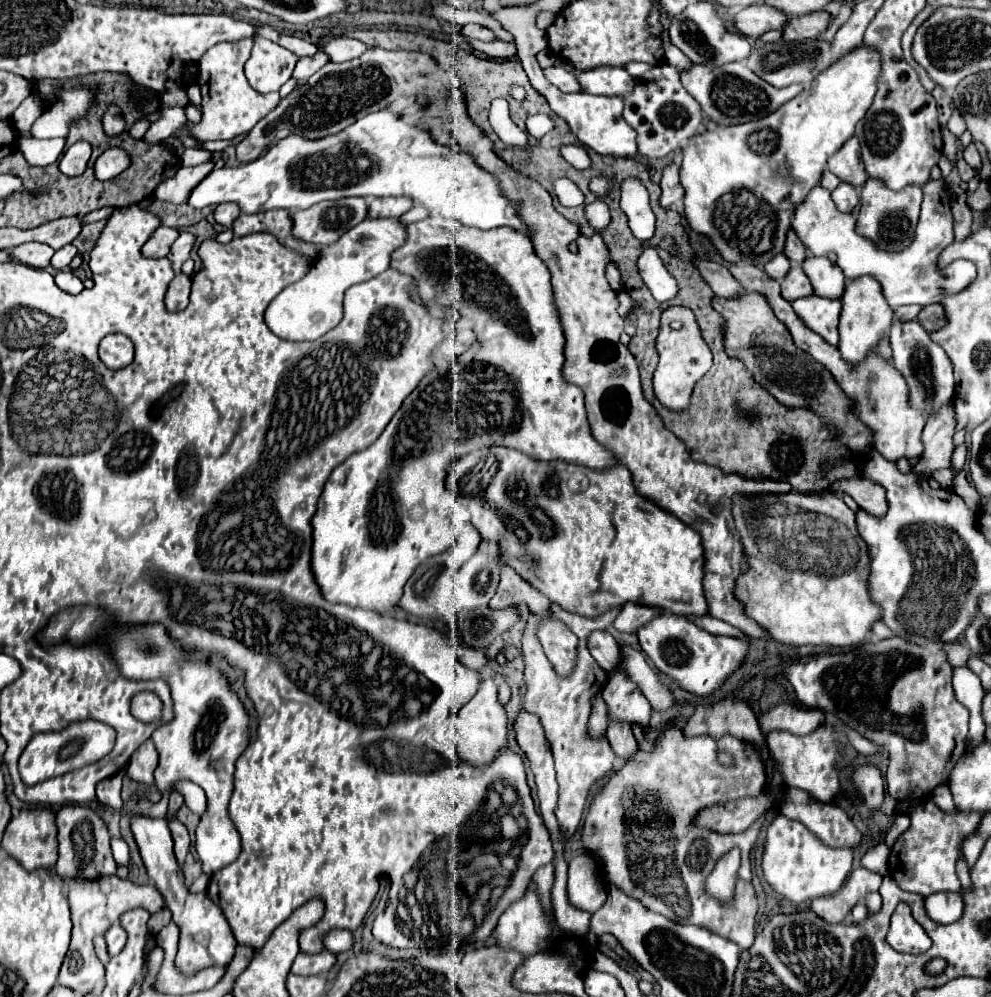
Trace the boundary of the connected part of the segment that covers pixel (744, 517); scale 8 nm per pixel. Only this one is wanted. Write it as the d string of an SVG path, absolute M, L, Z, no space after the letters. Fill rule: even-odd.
M737 494L733 496L733 518L741 534L743 552L749 560L749 570L741 572L741 576L735 580L735 596L743 604L745 614L753 618L769 634L769 638L791 646L853 646L867 638L867 634L871 632L871 624L881 620L881 610L869 600L867 594L869 554L865 540L857 532L855 512L837 494Z

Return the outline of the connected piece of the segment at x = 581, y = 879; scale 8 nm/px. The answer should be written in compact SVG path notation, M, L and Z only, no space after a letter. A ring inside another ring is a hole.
M586 854L577 856L568 865L568 880L567 880L567 898L569 904L577 910L585 910L589 914L593 914L597 908L603 906L605 902L605 888L603 888L603 880L597 874L597 866Z

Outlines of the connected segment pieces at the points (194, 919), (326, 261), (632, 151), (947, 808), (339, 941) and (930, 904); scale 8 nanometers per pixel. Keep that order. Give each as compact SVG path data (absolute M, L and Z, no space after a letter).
M131 818L131 830L135 836L135 842L139 846L143 864L147 868L149 878L161 892L165 900L165 908L173 914L173 922L179 928L179 947L175 959L177 968L185 974L191 976L193 972L210 966L229 966L233 956L235 956L235 946L237 942L233 940L233 932L217 904L209 900L207 894L193 894L185 886L185 876L181 872L181 866L175 860L173 854L173 840L167 828L167 820L161 818Z
M375 218L365 220L345 232L333 246L321 250L309 272L277 294L265 310L265 324L283 340L317 340L343 318L343 292L359 282L365 282L389 268L391 252L405 240L405 226L399 220Z
M533 26L533 40L529 40L529 48L517 48L517 58L523 64L523 70L527 72L531 86L549 102L551 110L563 118L569 126L569 130L573 130L573 136L587 148L591 148L597 154L603 156L621 156L621 158L633 158L637 154L637 144L635 144L635 130L629 128L629 124L625 124L621 112L623 112L623 98L619 96L593 96L587 92L579 92L579 94L563 94L561 90L553 88L553 84L549 84L549 80L545 80L543 70L539 68L535 54L549 47L547 36L543 30L537 30L537 26Z
M947 784L937 786L937 788L935 788L931 794L931 800L935 802L935 804L937 804L942 811L951 814L957 812L951 791Z
M333 928L333 932L327 932L323 936L325 940L325 948L333 954L339 954L339 952L345 952L351 948L353 944L353 936L349 930L341 930L341 928Z
M935 892L925 898L925 912L937 924L951 924L963 914L963 900L953 892Z

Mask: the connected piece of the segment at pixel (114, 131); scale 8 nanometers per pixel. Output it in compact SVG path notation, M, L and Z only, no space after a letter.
M110 105L102 117L105 133L109 137L116 137L125 131L125 121L118 106Z

